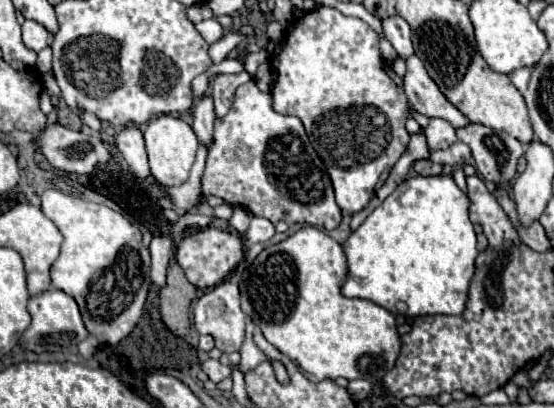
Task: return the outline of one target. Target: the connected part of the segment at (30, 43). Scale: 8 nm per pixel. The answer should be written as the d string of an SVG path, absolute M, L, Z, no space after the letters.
M25 21L21 25L21 31L23 31L23 43L27 49L39 53L41 49L45 49L49 45L49 33L43 25L35 23L35 21Z

